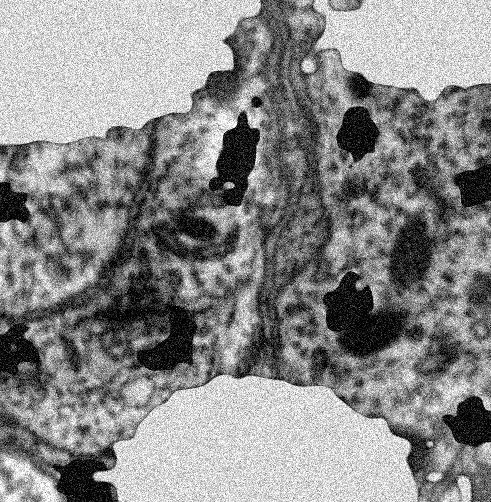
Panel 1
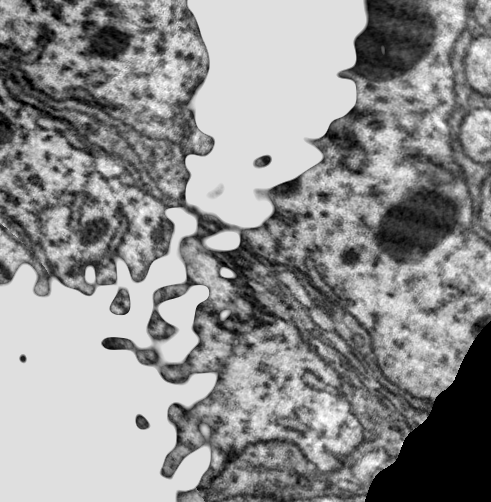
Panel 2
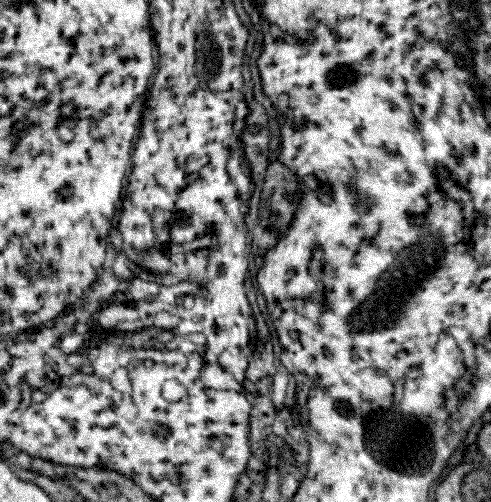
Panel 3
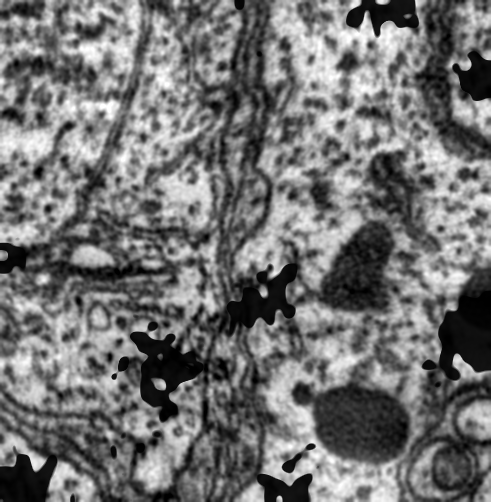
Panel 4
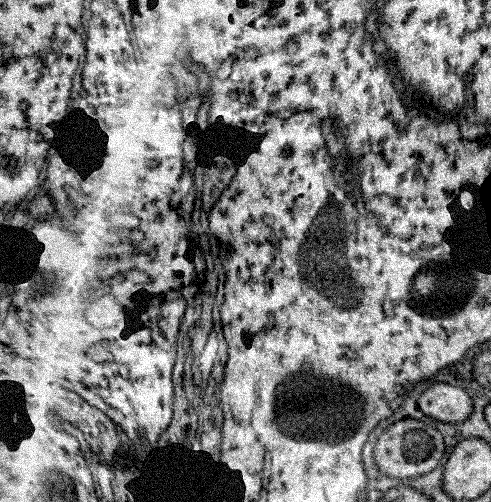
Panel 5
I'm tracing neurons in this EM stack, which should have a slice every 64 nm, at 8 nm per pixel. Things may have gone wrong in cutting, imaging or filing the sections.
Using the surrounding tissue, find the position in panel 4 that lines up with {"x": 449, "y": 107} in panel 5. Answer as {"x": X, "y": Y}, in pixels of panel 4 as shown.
{"x": 490, "y": 155}

